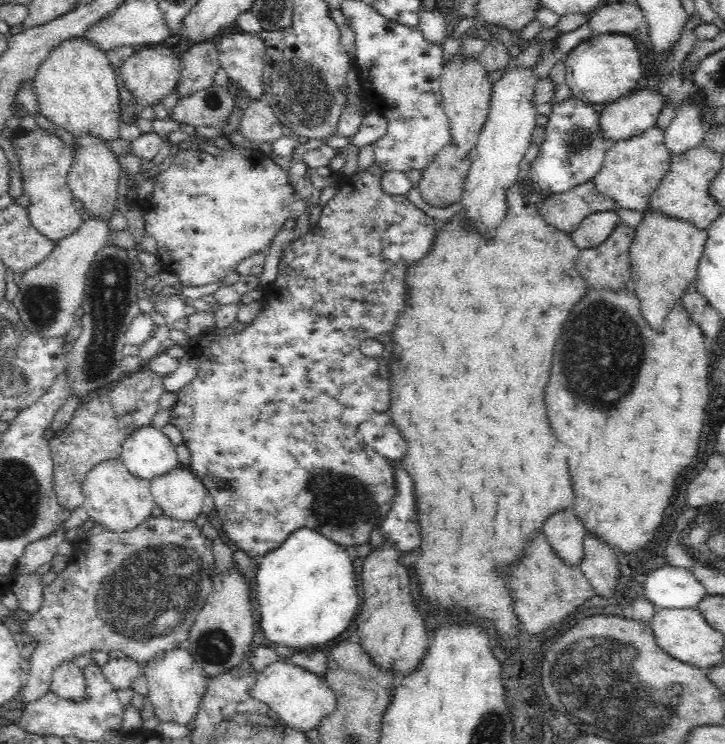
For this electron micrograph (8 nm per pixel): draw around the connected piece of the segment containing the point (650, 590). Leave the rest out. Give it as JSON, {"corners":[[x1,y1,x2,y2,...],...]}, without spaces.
{"corners":[[662,566,652,574,648,574,644,582,644,598,659,608,697,608,699,600,706,595,707,592,702,583,686,568]]}

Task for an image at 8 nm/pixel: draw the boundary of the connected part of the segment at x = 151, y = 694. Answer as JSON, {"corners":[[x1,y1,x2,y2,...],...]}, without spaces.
{"corners":[[172,648,142,664,142,674,148,684,148,699,160,722,172,722,187,726,195,720,198,706,205,696,210,680,188,650]]}

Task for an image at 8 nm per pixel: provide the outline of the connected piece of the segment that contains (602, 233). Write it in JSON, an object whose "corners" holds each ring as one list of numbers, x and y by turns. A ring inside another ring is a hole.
{"corners":[[615,211,590,214,571,232,573,244,580,250,602,244,610,237,619,220]]}

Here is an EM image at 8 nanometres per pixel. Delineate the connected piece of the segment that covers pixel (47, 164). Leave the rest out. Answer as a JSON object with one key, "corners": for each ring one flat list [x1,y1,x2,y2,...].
{"corners":[[38,126,34,131,16,131,13,149,22,168,23,193,30,200,27,208,30,223,56,244,72,234,82,224,84,217,80,210,74,208,75,197,67,184,73,162,72,148,62,138]]}

